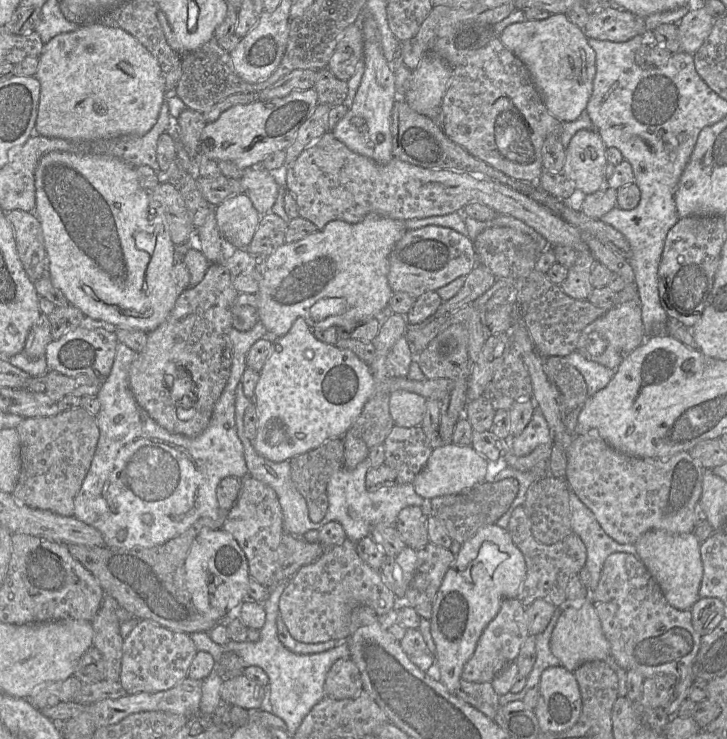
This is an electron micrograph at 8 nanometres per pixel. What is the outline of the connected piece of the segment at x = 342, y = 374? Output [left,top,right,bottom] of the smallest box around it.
[252,317,454,462]

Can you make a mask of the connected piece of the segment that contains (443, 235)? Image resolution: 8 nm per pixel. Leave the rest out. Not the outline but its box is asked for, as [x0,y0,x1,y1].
[388,226,476,298]

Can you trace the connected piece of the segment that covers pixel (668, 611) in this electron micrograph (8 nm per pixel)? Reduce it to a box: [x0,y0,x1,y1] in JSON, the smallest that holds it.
[590,552,701,716]

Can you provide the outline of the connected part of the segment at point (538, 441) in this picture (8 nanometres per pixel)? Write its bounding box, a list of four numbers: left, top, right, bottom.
[509,408,552,456]

